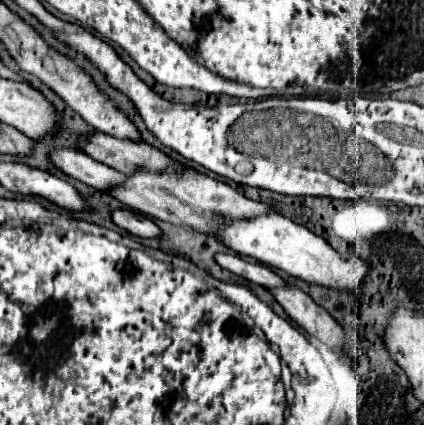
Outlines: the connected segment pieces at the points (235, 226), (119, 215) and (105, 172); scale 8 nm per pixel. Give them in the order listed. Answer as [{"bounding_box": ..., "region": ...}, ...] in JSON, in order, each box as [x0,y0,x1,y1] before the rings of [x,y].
[{"bounding_box":[218,212,368,292],"region":[[[278,212],[250,220],[226,222],[220,226],[218,234],[226,242],[226,246],[232,248],[234,252],[250,256],[260,264],[278,268],[288,276],[300,278],[308,284],[318,284],[342,292],[354,292],[368,280],[368,264],[362,258],[356,256],[354,262],[344,260],[324,238],[316,236],[314,232],[310,232],[300,224],[294,224],[290,218],[284,218]]]},{"bounding_box":[112,210,162,238],"region":[[[114,210],[112,212],[112,220],[116,226],[124,228],[126,232],[140,236],[140,238],[160,238],[162,230],[156,226],[154,220],[150,220],[148,216],[134,212],[134,210]]]},{"bounding_box":[50,148,122,192],"region":[[[60,148],[60,150],[54,150],[50,156],[52,156],[52,162],[64,174],[68,174],[100,192],[106,192],[106,188],[114,188],[114,184],[118,184],[118,180],[122,180],[122,174],[118,170],[92,160],[84,152]]]}]

